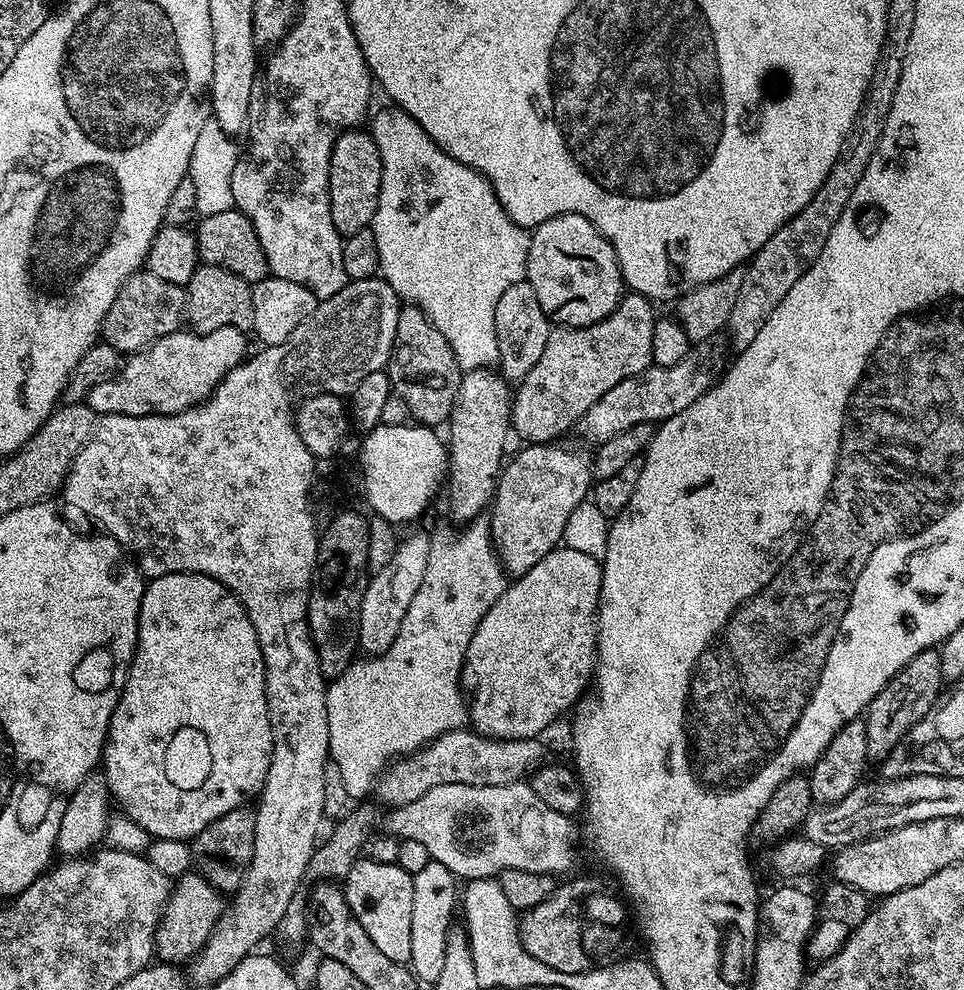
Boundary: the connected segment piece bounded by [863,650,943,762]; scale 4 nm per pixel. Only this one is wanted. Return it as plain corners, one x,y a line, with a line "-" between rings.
929,650
922,654
914,654
910,662
890,680
890,682
874,697
864,712
866,726
867,754
874,762
882,762
892,752
894,746
900,744
901,738
916,725
931,708
935,708
941,699
942,662
939,651

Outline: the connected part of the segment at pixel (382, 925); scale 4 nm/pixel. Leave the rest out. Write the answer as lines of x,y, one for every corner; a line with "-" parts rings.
361,858
350,870
350,874
342,881
344,897
358,922
362,922
362,930
370,934
374,946
399,964
408,964
410,961
410,910
414,910
414,882
412,876
406,870
402,870
396,864
386,862
374,862
367,858

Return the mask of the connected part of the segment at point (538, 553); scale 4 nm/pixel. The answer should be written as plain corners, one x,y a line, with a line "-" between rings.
563,443
530,444
521,447
516,457
505,463
500,481
496,483
496,494
492,497
490,505
490,527
492,530
492,543
500,563
504,565
505,573
515,578
526,574
530,566
534,566
546,554
563,541
566,522
570,514
580,503
587,501
590,489
594,483
592,475
592,456
584,453
583,447
563,448

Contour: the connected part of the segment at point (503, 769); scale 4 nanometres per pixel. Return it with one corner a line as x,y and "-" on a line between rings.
467,727
455,728
412,755
389,764
374,785
374,796
388,804
384,806
397,808
406,802
414,802
414,798
422,798
422,794
426,794
426,790
434,790
434,786
518,784
545,763
544,748
540,743
539,739
491,740
489,736
482,736

